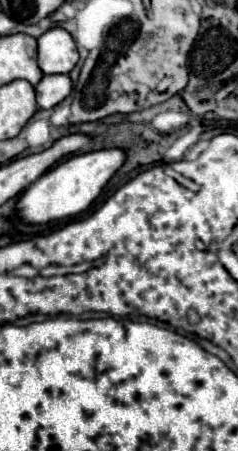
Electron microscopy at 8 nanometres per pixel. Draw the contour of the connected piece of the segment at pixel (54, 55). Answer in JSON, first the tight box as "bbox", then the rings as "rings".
{"bbox":[37,28,77,74],"rings":[[[51,28],[37,38],[39,68],[43,74],[69,74],[77,60],[77,48],[71,34],[63,28]]]}

